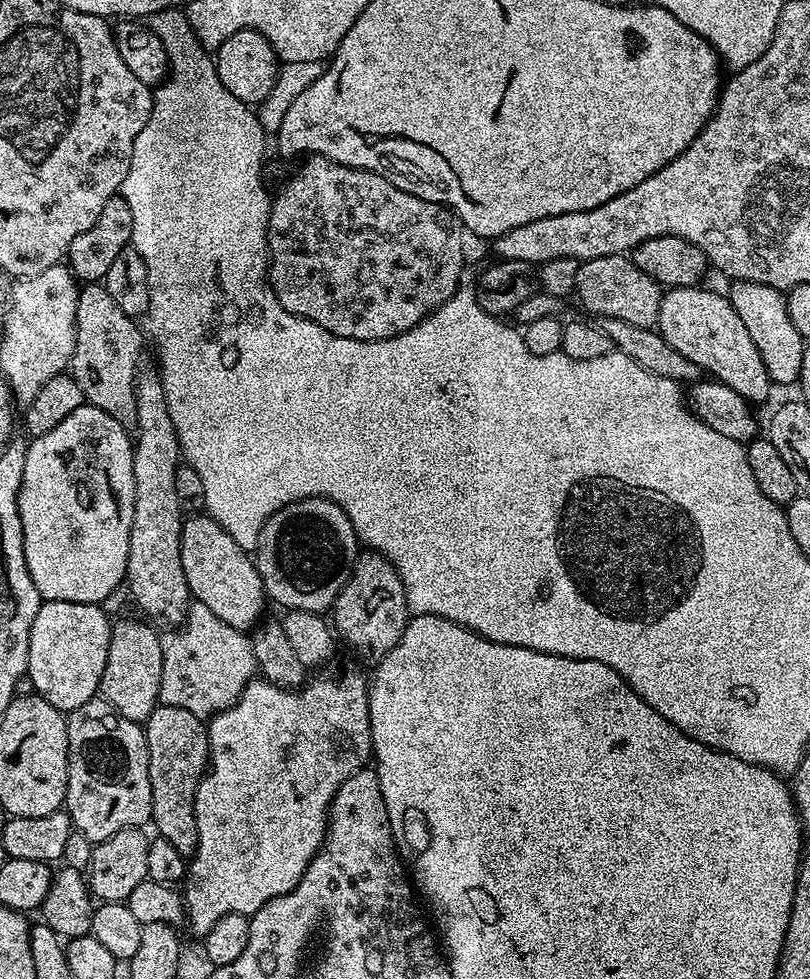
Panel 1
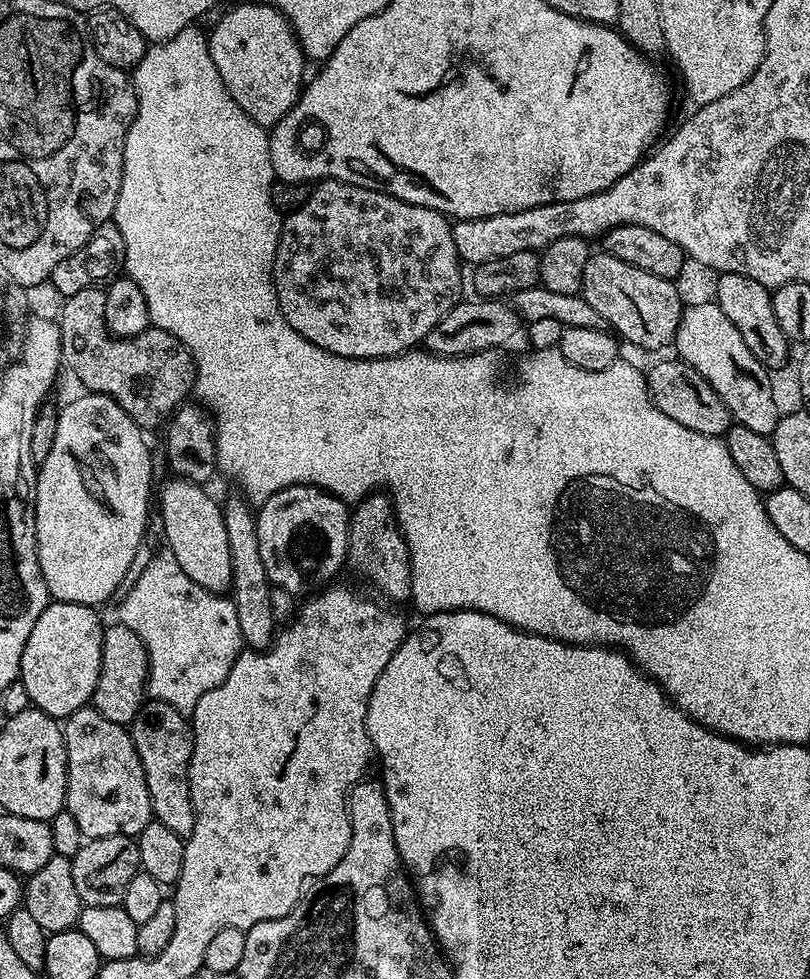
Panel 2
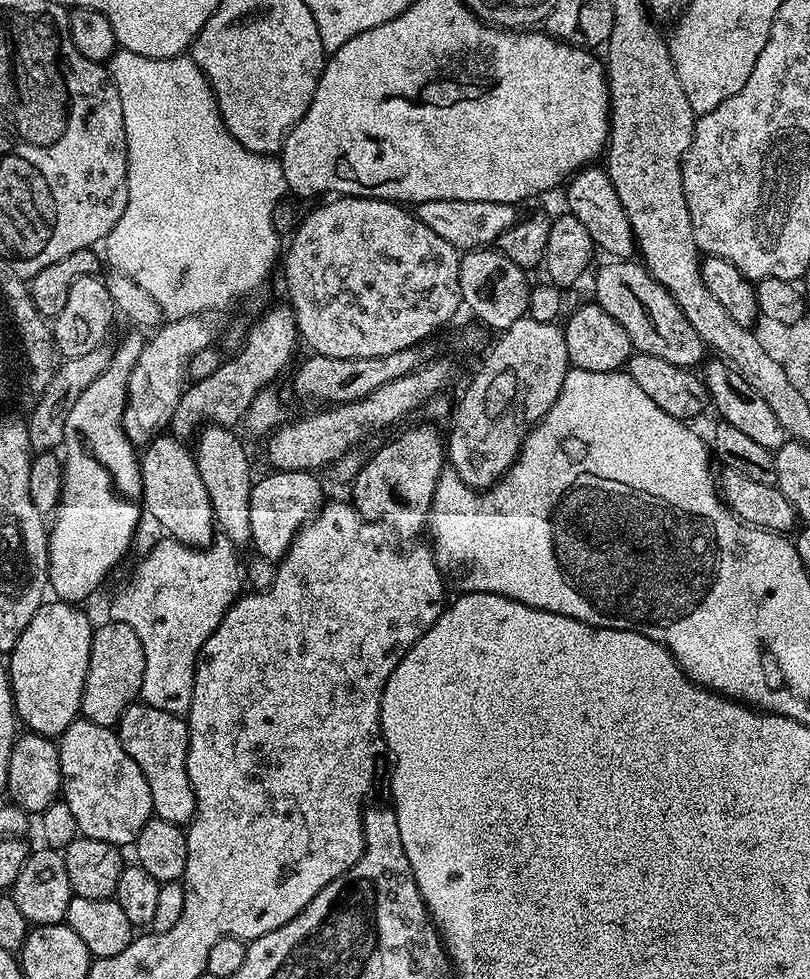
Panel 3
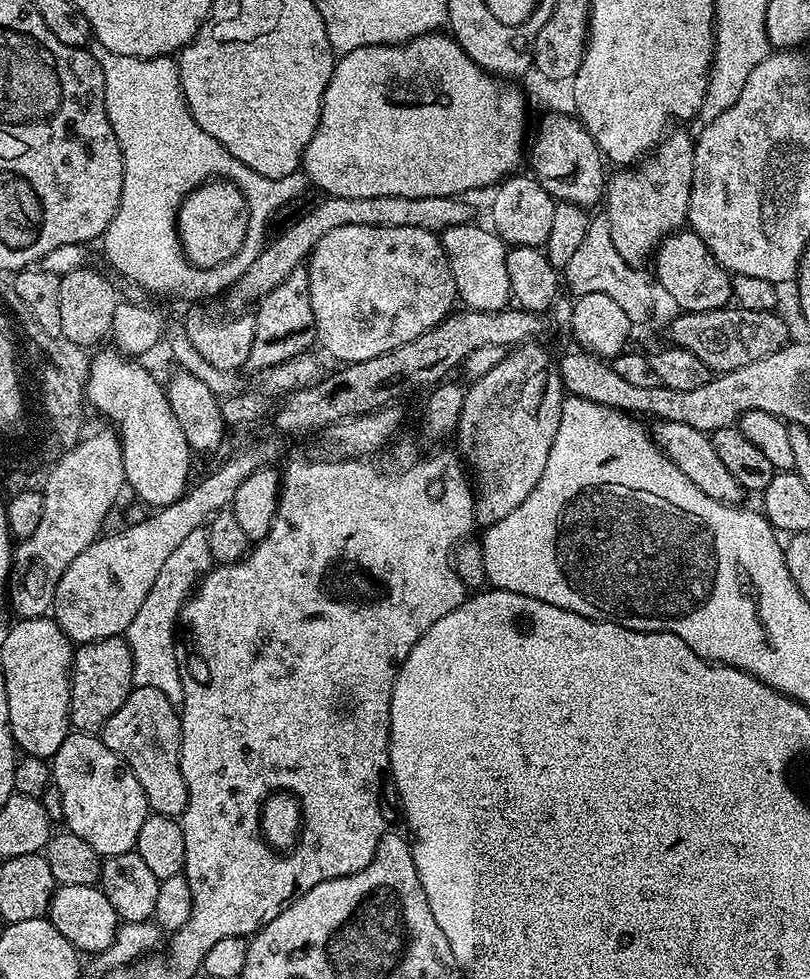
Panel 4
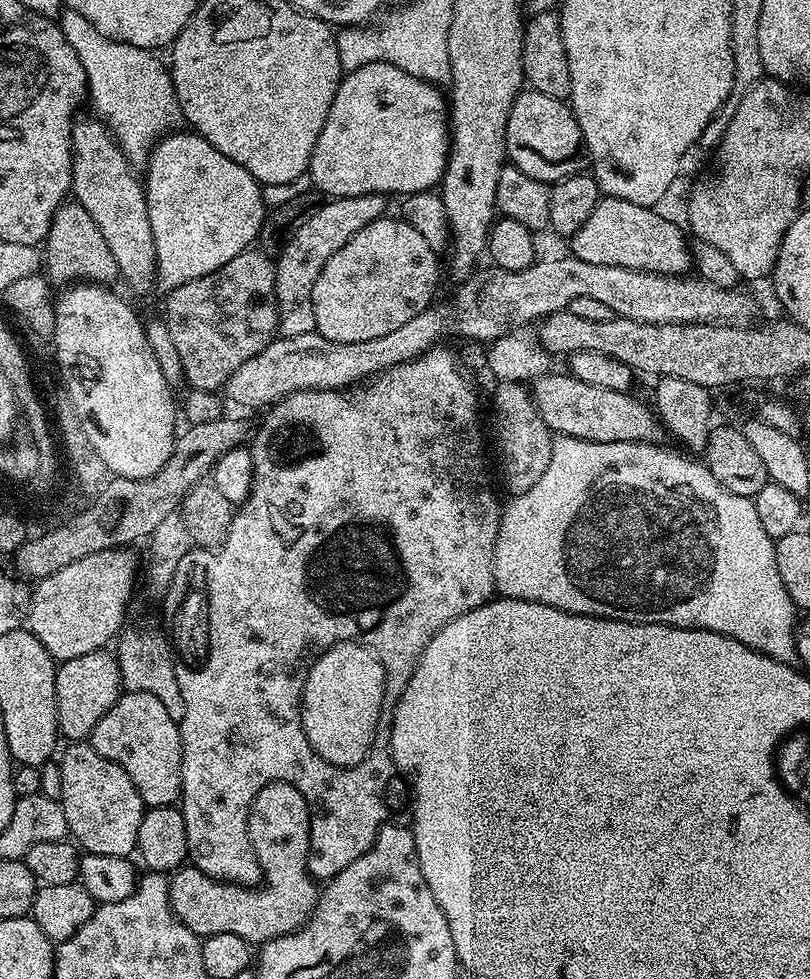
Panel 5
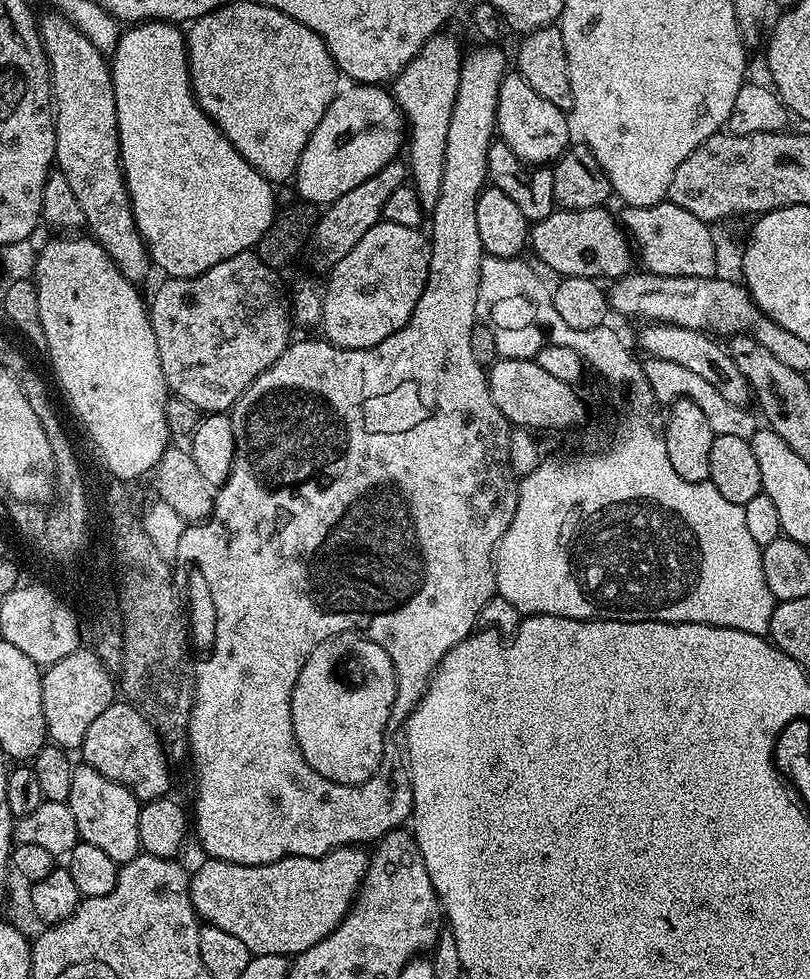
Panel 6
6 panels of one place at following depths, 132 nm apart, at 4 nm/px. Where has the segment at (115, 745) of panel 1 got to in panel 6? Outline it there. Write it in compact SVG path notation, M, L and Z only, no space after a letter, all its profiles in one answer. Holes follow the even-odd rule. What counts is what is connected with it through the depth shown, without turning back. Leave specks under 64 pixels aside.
M89 764L74 767L74 782L70 782L70 798L67 803L70 814L78 826L78 834L83 843L98 846L109 858L114 858L117 866L130 862L141 855L139 840L139 814L141 801L118 782L98 774Z

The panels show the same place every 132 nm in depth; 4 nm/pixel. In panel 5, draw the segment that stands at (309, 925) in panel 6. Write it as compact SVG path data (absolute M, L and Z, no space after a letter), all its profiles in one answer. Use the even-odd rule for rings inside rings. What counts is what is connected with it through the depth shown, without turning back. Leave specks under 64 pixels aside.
M275 780L262 786L254 802L250 802L248 811L248 831L260 863L262 883L259 886L229 884L227 880L216 880L197 868L181 866L168 876L170 906L176 917L201 938L214 934L238 934L253 946L262 946L268 940L298 931L311 918L318 899L317 881L308 872L311 817L306 798L290 782Z

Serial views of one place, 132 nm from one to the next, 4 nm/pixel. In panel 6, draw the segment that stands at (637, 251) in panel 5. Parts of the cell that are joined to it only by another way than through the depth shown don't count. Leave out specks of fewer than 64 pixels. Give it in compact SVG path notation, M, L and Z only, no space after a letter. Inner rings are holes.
M604 206L586 210L553 210L546 218L531 225L530 248L536 251L537 258L546 267L557 272L557 277L581 276L596 280L605 276L608 282L615 282L628 275L633 267L634 248L628 233L608 210Z

